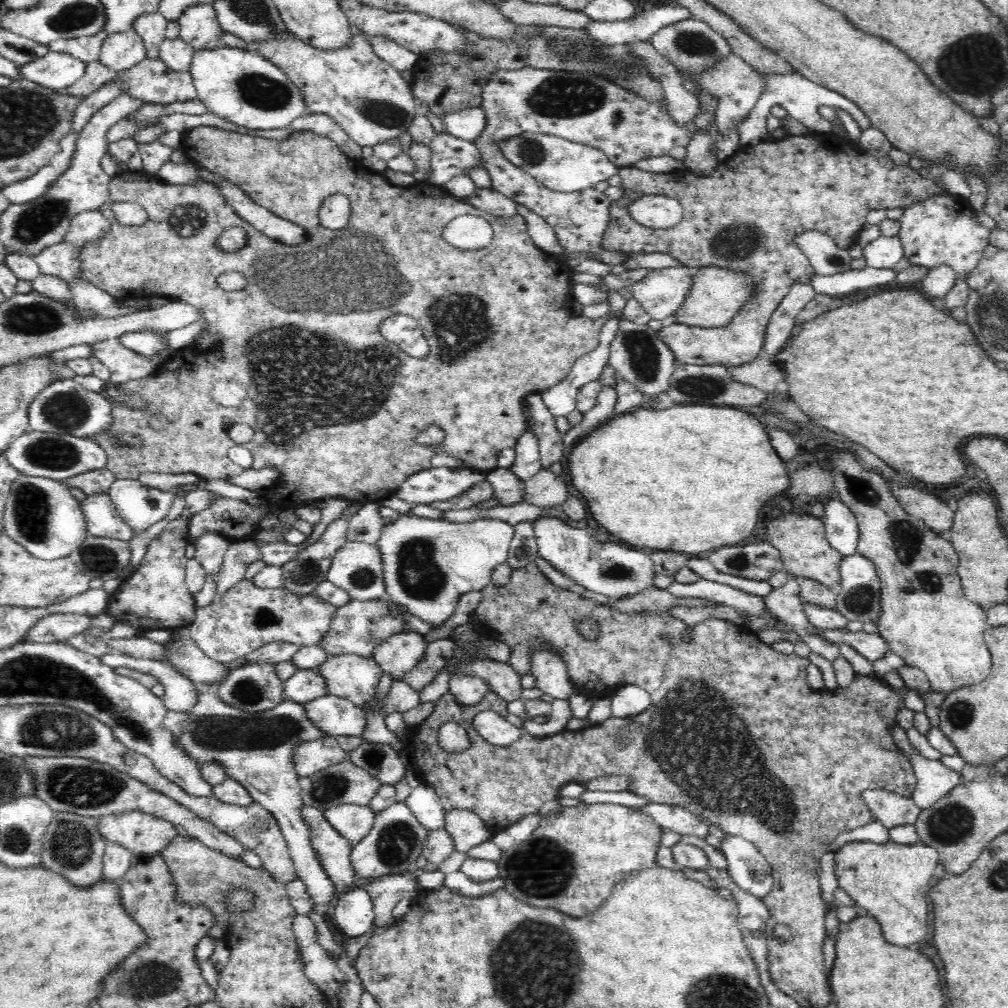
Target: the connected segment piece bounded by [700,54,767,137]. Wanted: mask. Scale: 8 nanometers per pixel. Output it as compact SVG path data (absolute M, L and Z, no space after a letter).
M734 54L720 61L713 69L701 76L701 88L717 96L719 100L715 118L718 136L723 137L733 128L737 128L737 125L747 116L746 114L754 108L767 87L765 76L766 74L754 70L744 59Z

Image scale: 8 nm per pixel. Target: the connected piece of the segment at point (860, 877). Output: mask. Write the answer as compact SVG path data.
M888 841L884 844L873 842L847 842L835 853L835 873L838 884L854 900L854 904L867 910L867 914L880 923L886 942L894 946L908 946L922 940L922 918L924 918L924 936L928 930L928 890L935 881L934 868L939 864L939 854L935 848L921 844L898 844Z

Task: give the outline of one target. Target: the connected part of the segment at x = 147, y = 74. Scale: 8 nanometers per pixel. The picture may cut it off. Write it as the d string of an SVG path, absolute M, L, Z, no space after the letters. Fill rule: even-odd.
M144 60L134 68L118 73L125 78L123 88L134 98L156 105L169 105L198 99L191 72L176 72L160 60Z

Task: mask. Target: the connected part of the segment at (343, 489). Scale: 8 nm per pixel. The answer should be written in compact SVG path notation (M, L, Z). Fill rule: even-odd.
M200 126L190 129L188 134L183 136L180 147L186 153L189 161L214 173L214 175L218 175L218 178L212 180L212 182L196 183L195 185L173 185L162 182L157 176L151 177L144 170L131 171L129 168L118 170L111 178L109 198L99 208L99 211L111 222L111 229L103 235L99 243L88 243L83 248L81 266L83 276L86 279L100 290L111 294L120 301L124 299L130 300L130 298L168 297L168 300L190 304L191 307L198 311L198 320L196 321L204 323L202 332L192 340L192 344L186 346L186 348L178 348L170 358L166 358L164 362L158 364L158 368L154 373L142 378L128 380L128 382L116 383L116 400L110 400L112 424L108 424L108 428L104 428L98 434L86 436L86 438L99 444L107 452L108 464L106 468L116 475L116 479L137 480L140 474L144 474L144 472L160 472L161 474L192 472L198 475L200 479L226 479L227 477L241 475L245 472L244 468L234 464L228 457L228 450L235 446L234 442L230 440L227 431L228 426L232 423L248 424L250 428L254 429L252 442L245 444L245 447L250 450L254 458L251 468L258 471L272 467L279 473L278 479L270 488L258 492L259 496L265 498L266 506L264 508L262 505L250 505L248 501L244 503L244 501L238 501L238 499L215 495L213 502L206 509L202 509L192 517L188 537L190 544L196 544L206 534L224 536L231 542L252 539L256 532L260 530L260 522L264 517L278 516L280 510L292 509L300 504L313 505L318 501L328 500L328 498L344 498L349 502L364 505L368 502L392 497L410 476L432 467L431 459L434 456L434 451L430 447L416 442L420 432L429 426L438 426L444 430L446 436L441 448L450 456L454 456L454 459L462 460L464 467L484 472L494 471L498 468L498 454L500 451L504 450L504 448L515 448L518 439L528 428L528 421L522 415L525 398L529 394L541 392L545 388L550 388L550 386L560 384L560 382L566 380L576 359L592 352L601 341L601 328L606 326L606 320L609 320L608 315L602 319L592 320L586 318L583 314L572 314L574 300L566 293L568 284L571 282L571 268L566 262L557 259L555 254L544 252L532 240L527 230L528 222L520 215L513 217L494 216L468 204L465 200L453 197L445 191L443 186L434 185L428 180L418 181L412 186L406 186L406 188L390 184L379 173L366 170L358 161L350 159L331 138L320 136L314 132L298 133L292 135L288 140L277 141L248 134L239 134L238 132L228 132L214 127ZM222 181L236 183L250 197L252 202L263 206L276 216L302 227L306 231L306 242L302 242L302 244L284 244L256 230L252 224L237 216L235 210L228 204L226 197L219 189ZM332 194L345 194L351 202L350 220L344 229L337 231L324 228L319 219L319 210L324 199ZM117 202L132 202L142 206L146 210L148 220L144 224L140 224L140 226L120 224L115 217L115 212L112 210L112 205ZM465 214L480 216L492 225L494 236L492 236L492 242L488 246L478 248L478 250L462 250L452 246L443 237L446 225L457 216ZM234 227L240 227L246 231L246 244L242 248L234 250L234 252L223 250L217 244L218 239L227 228ZM225 272L242 273L246 278L246 288L242 288L242 290L224 290L217 280L218 276ZM332 304L338 304L340 308L334 310ZM316 306L330 306L328 308L330 312L326 310L326 314L324 314L324 310L316 310ZM392 314L408 315L418 320L418 324L429 340L430 352L426 358L422 357L416 360L416 358L408 356L398 345L382 336L378 328L380 328L382 320L392 316ZM205 334L214 337L216 343L209 348L200 349L196 340ZM230 384L238 384L240 390L246 392L246 396L242 398L242 401L237 406L224 406L220 402L222 398L224 400L230 398L230 394L226 392L226 390L234 390L234 388L230 388ZM128 393L138 395L140 401L142 401L142 406L127 406L125 402L119 400L122 395L127 395ZM156 413L164 414L169 422L164 429L159 431L148 425L148 418ZM124 438L132 438L132 442L126 444L123 442Z

